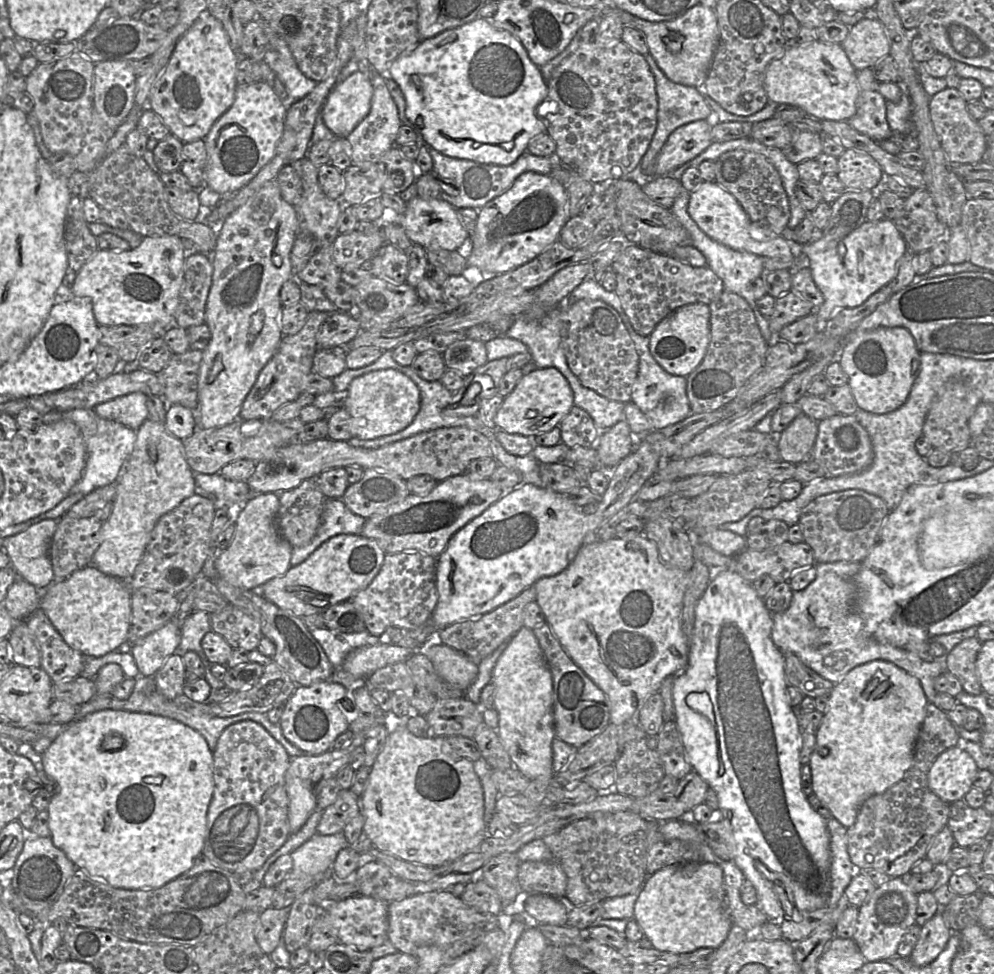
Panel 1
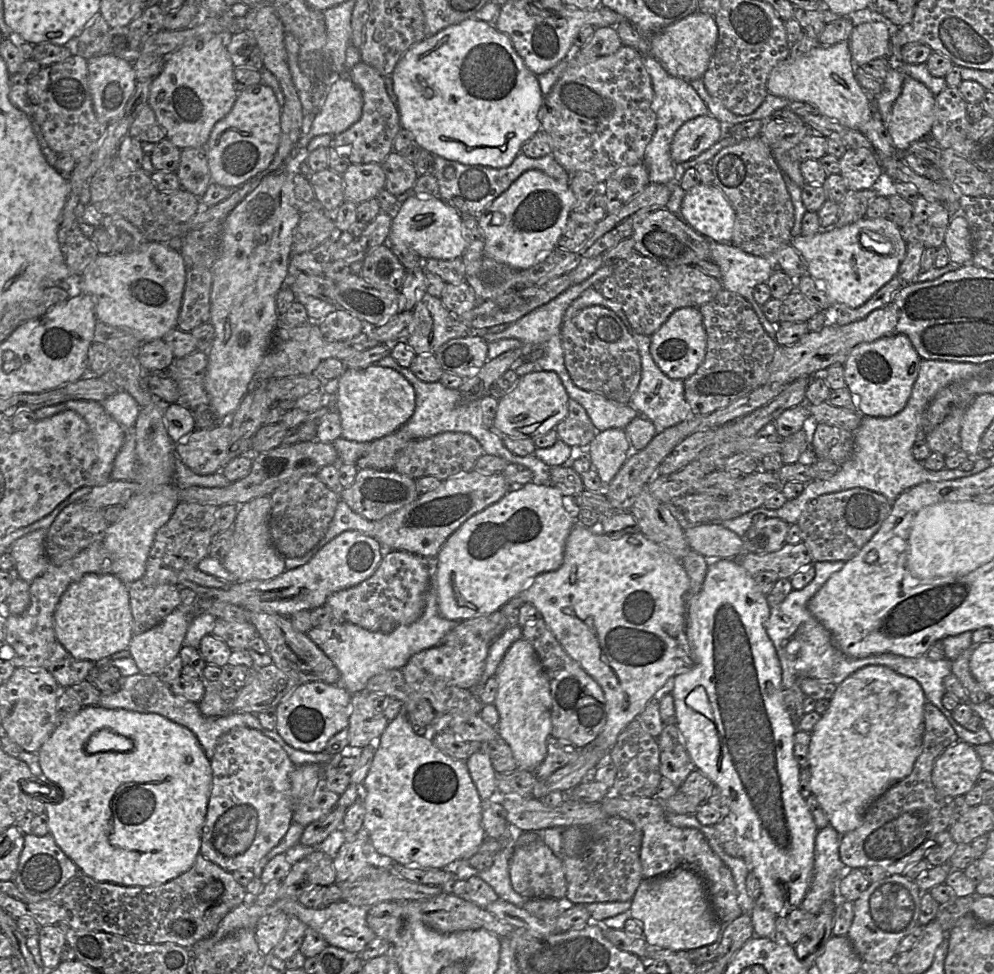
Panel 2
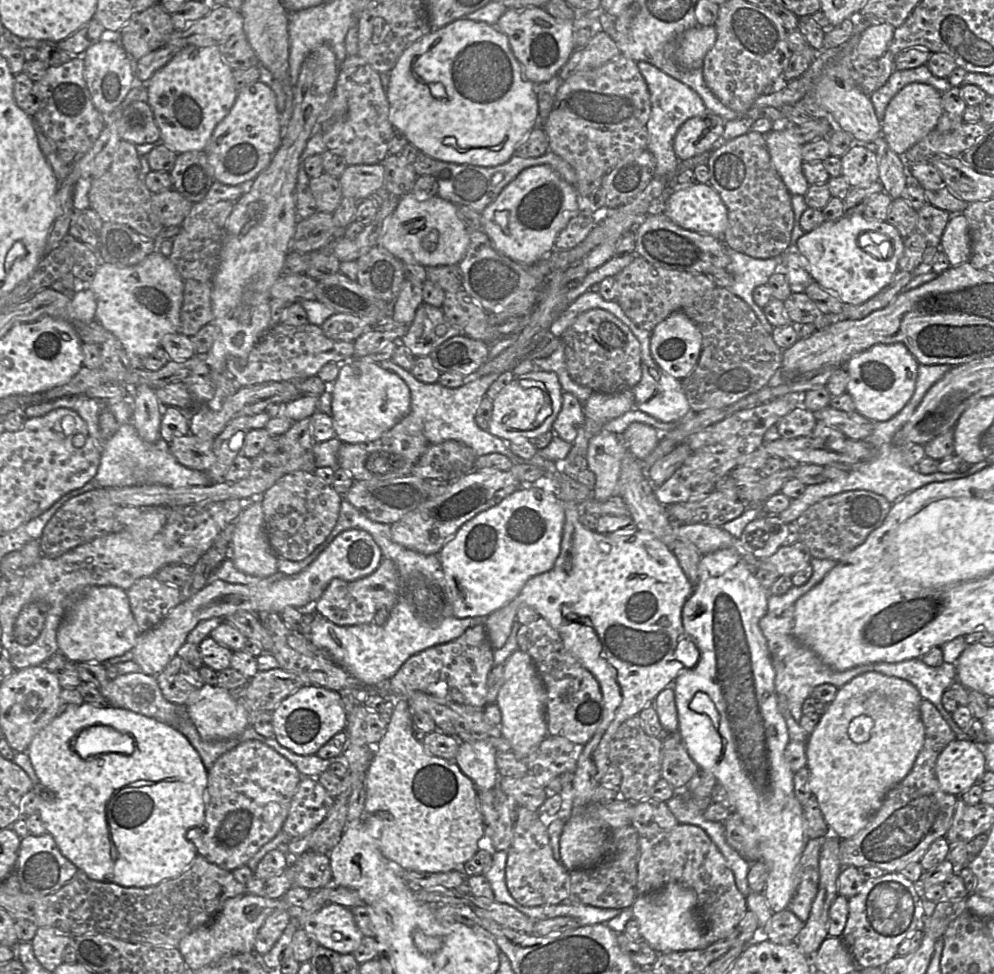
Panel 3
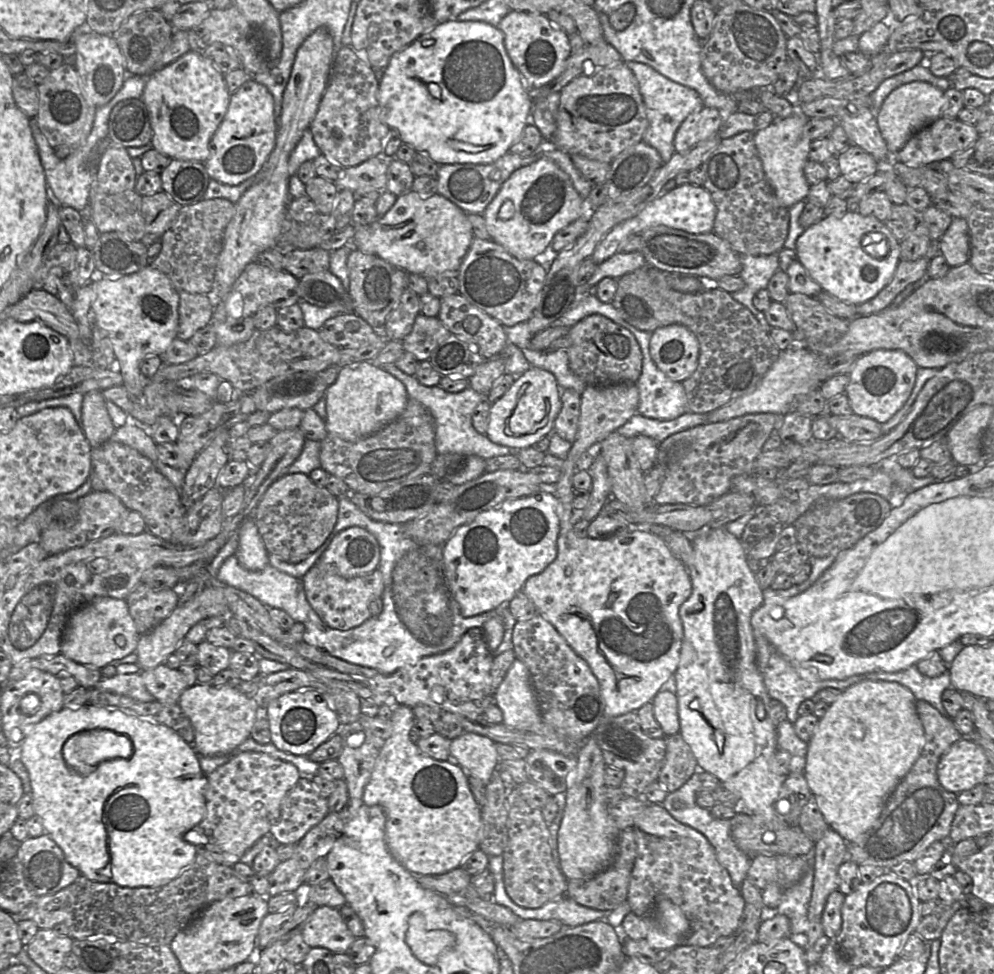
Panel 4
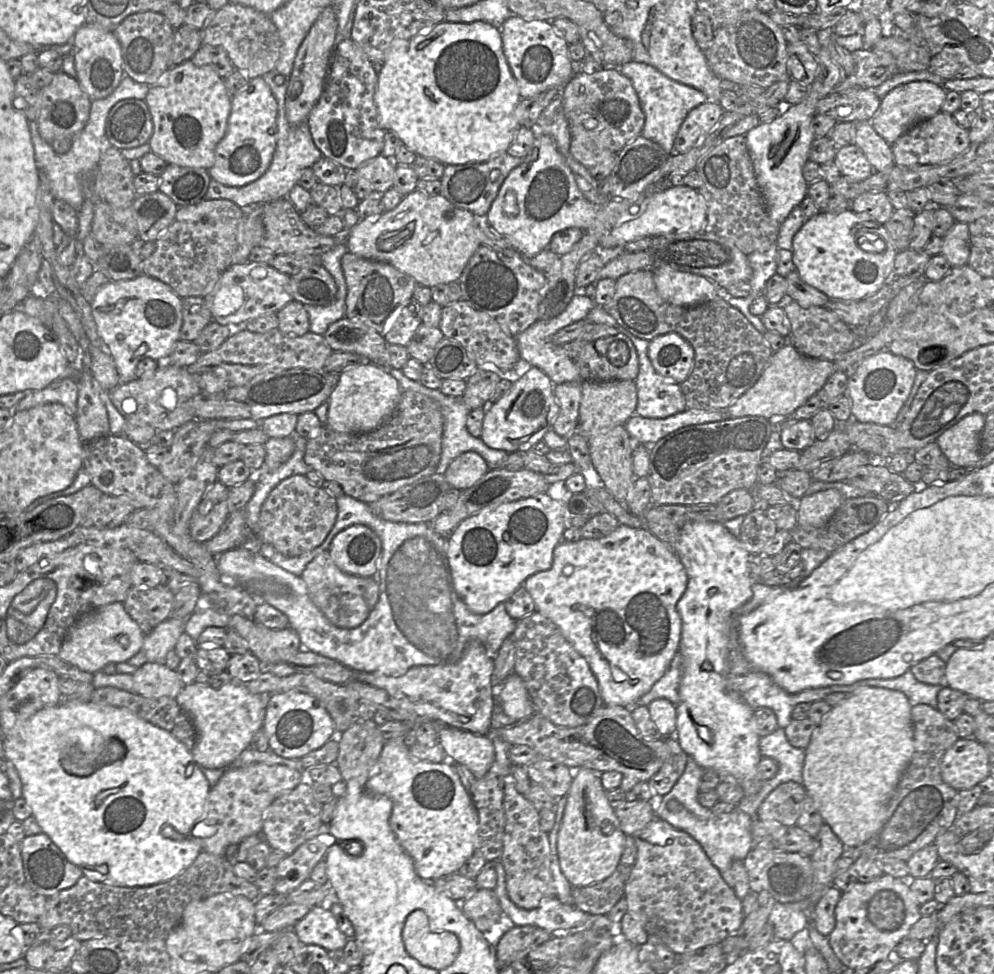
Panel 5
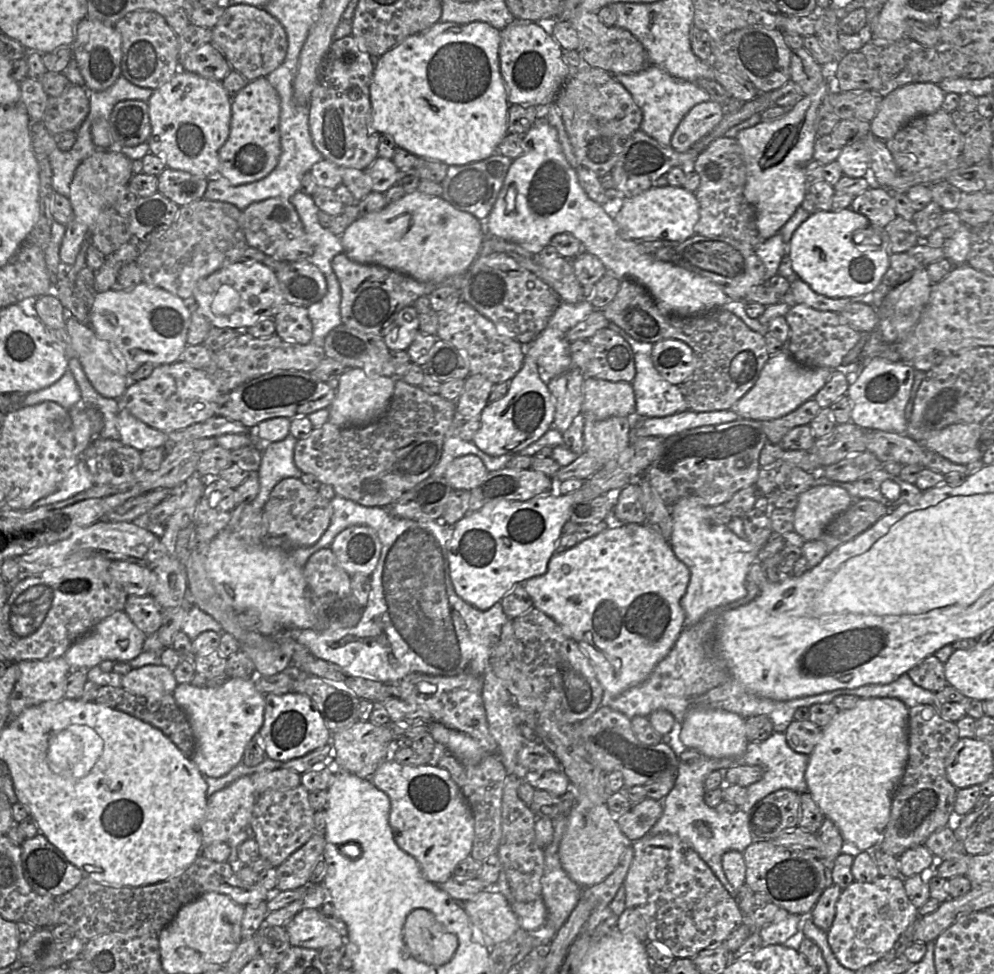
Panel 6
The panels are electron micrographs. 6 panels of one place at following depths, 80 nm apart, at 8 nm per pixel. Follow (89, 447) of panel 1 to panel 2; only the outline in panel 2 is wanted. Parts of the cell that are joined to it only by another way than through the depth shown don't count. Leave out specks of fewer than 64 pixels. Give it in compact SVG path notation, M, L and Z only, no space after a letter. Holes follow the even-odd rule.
M70 400L41 407L34 411L34 415L36 420L41 420L66 410L75 411L85 420L96 441L96 462L87 478L87 486L108 483L114 460L124 442L124 428L103 409L101 402L96 401Z

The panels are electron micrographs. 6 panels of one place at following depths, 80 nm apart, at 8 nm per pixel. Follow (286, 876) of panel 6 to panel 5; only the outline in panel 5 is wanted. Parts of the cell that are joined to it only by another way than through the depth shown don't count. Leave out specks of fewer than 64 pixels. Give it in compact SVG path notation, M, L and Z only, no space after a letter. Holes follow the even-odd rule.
M321 823L302 845L277 864L274 893L287 895L309 879L314 866L324 859L327 849L336 842L329 823Z

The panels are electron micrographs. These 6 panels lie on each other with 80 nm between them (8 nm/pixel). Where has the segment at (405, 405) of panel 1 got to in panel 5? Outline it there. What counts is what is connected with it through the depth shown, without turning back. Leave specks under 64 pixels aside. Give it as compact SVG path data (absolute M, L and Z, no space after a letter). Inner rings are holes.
M365 363L345 369L340 373L339 381L328 399L326 425L340 433L360 434L374 431L393 415L402 392L398 381L383 367Z

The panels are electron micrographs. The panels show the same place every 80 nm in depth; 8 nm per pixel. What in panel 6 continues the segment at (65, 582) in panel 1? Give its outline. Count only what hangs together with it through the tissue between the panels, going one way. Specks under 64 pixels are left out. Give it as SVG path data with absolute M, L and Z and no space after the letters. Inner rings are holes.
M124 610L117 611L100 621L85 636L73 643L63 658L72 669L87 670L102 661L129 662L144 650L146 635L132 622Z

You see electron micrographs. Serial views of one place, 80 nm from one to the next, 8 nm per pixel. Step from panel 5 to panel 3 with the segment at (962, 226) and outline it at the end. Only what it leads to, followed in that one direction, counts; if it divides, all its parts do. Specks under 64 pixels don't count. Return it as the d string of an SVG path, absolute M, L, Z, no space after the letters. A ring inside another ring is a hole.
M962 213L950 217L942 234L939 249L946 254L951 267L969 261L971 243L968 222Z

